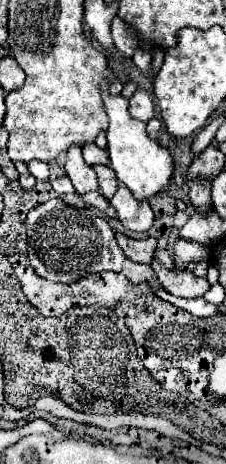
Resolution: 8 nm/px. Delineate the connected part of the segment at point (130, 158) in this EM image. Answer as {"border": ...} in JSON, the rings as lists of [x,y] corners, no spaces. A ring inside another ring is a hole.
{"border":[[[103,81],[101,97],[109,115],[109,127],[107,127],[107,151],[111,159],[111,167],[117,173],[117,179],[129,187],[129,191],[139,199],[149,199],[163,191],[169,185],[171,173],[173,173],[173,159],[165,147],[161,147],[157,141],[149,139],[145,133],[145,123],[139,119],[133,119],[129,115],[129,101],[121,95],[109,93],[109,83]]]}

